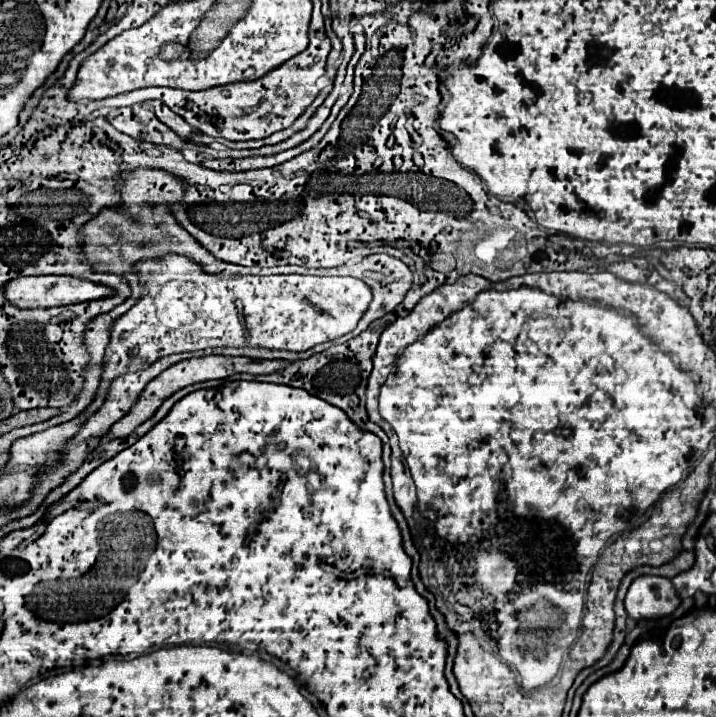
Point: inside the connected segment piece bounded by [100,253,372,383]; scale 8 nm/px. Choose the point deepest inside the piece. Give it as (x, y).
(185, 309)

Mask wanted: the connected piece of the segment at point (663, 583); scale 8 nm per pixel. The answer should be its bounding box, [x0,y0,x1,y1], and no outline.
[624,575,680,619]

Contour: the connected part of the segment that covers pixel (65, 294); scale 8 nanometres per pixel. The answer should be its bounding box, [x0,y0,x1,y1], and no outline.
[4,275,110,309]

